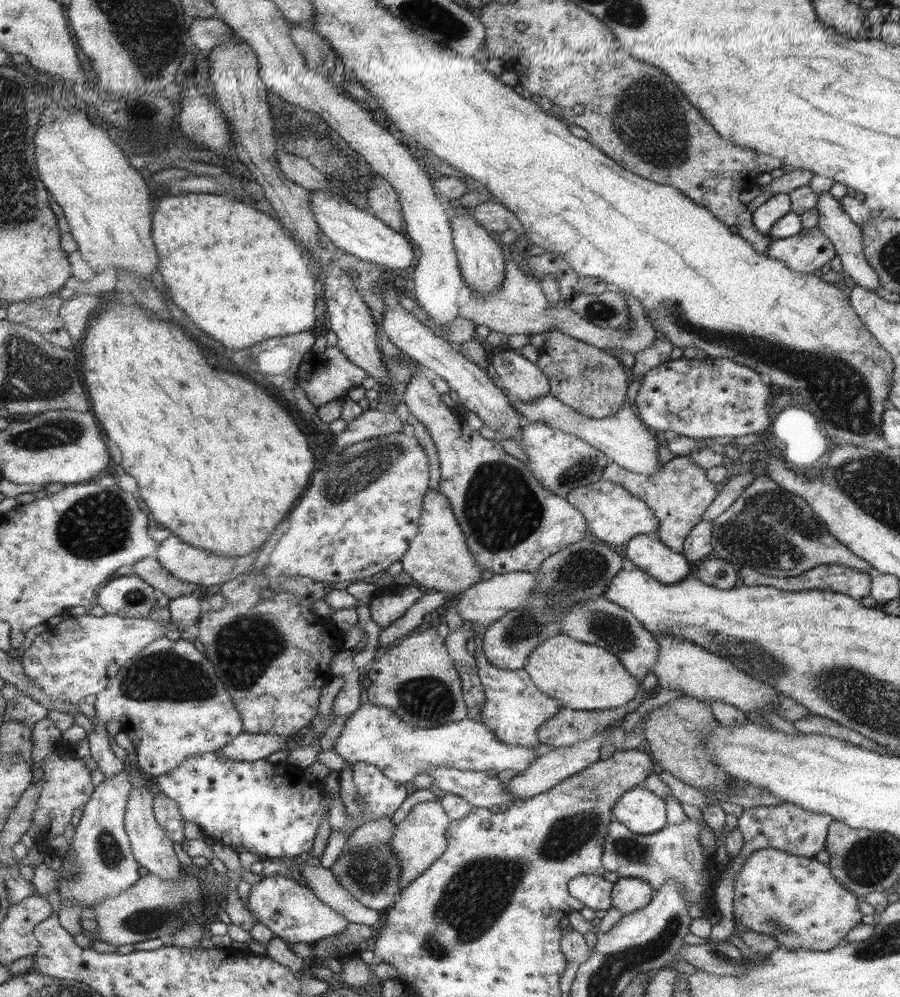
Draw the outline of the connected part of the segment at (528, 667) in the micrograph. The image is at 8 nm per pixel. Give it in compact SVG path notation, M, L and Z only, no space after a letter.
M561 634L539 642L539 646L535 650L531 650L531 654L526 659L526 664L523 665L522 670L527 672L531 682L543 694L554 698L564 708L580 711L612 709L621 706L634 697L640 685L627 673L626 668L611 652L597 646L575 641Z

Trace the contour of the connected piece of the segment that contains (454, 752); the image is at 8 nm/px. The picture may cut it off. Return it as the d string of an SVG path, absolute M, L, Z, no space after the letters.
M364 700L345 720L337 740L335 740L332 749L343 759L344 766L338 771L339 794L341 804L349 818L357 822L364 816L364 800L356 791L356 784L353 778L353 764L365 762L378 767L382 773L399 784L405 784L413 780L413 776L421 774L426 768L454 768L455 770L469 770L473 772L483 772L486 770L514 770L516 774L527 768L532 762L535 762L537 746L533 748L509 746L503 742L479 720L465 718L448 722L438 727L418 727L400 719L391 709L384 706L375 705Z

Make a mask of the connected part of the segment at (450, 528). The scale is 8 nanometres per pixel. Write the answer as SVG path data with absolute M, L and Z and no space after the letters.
M435 490L424 494L422 498L422 516L420 516L420 521L418 522L418 534L410 542L406 554L399 562L402 564L402 571L409 574L412 578L413 584L423 586L428 591L442 592L443 595L449 594L449 592L452 592L454 595L458 594L458 592L462 593L464 590L469 589L471 585L477 583L482 573L478 562L468 549L466 538L462 533L457 517L453 513L453 507L450 505L449 499L446 495L442 495Z

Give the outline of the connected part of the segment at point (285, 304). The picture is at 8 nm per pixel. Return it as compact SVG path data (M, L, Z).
M189 193L186 196L169 195L157 204L157 209L151 217L151 234L155 250L159 250L158 272L162 276L163 282L169 286L173 302L197 324L197 328L201 328L205 334L209 334L213 340L217 340L219 348L241 350L241 348L249 348L249 346L259 344L268 338L291 336L309 331L309 328L313 326L313 322L315 322L315 314L313 314L313 310L315 310L315 288L313 288L315 278L311 272L313 270L311 262L306 260L301 248L271 213L228 196L202 193Z

